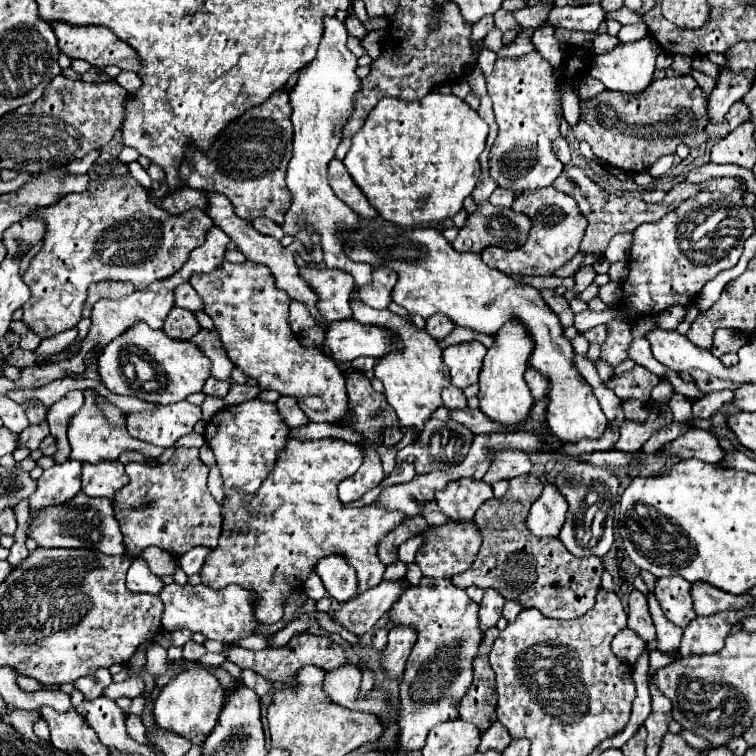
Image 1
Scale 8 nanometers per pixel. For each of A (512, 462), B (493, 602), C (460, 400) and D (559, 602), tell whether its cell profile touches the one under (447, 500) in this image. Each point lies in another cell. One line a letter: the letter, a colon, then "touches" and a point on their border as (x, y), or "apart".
A: touches (486, 482)
B: apart
C: apart
D: touches (481, 506)

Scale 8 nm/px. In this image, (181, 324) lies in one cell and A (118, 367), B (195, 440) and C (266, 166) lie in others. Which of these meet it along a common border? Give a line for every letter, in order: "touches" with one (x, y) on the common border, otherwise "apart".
A: touches (174, 338)
B: apart
C: apart

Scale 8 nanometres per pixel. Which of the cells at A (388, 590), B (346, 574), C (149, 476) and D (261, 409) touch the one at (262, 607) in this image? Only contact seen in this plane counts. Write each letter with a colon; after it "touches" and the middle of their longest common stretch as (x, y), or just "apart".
A: touches (370, 588)
B: touches (348, 564)
C: touches (221, 528)
D: touches (264, 479)

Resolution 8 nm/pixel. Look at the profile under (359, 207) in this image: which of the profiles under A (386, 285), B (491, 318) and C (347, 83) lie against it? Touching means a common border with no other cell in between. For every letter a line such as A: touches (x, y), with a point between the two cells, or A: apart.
A: apart
B: touches (368, 217)
C: touches (335, 194)

